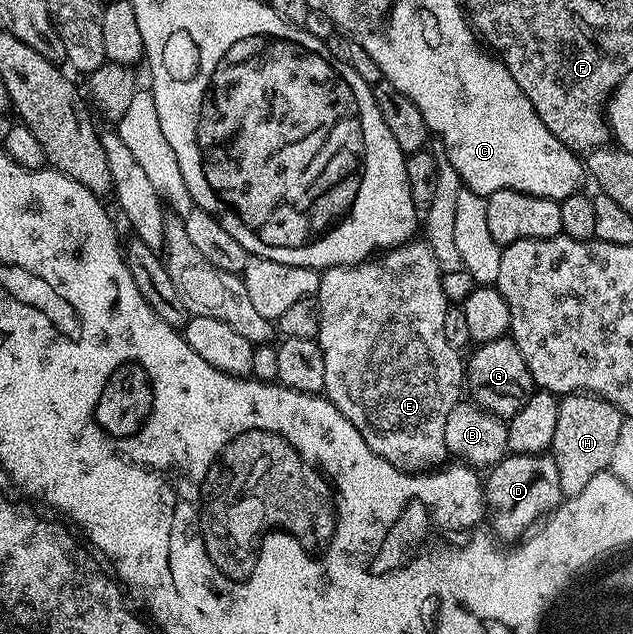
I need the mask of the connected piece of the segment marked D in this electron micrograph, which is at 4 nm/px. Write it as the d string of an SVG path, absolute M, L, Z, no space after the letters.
M508 454L486 473L483 499L485 516L492 533L500 541L507 540L503 542L522 541L526 537L523 535L540 523L542 512L554 513L565 499L561 477L557 475L557 462L550 454Z

